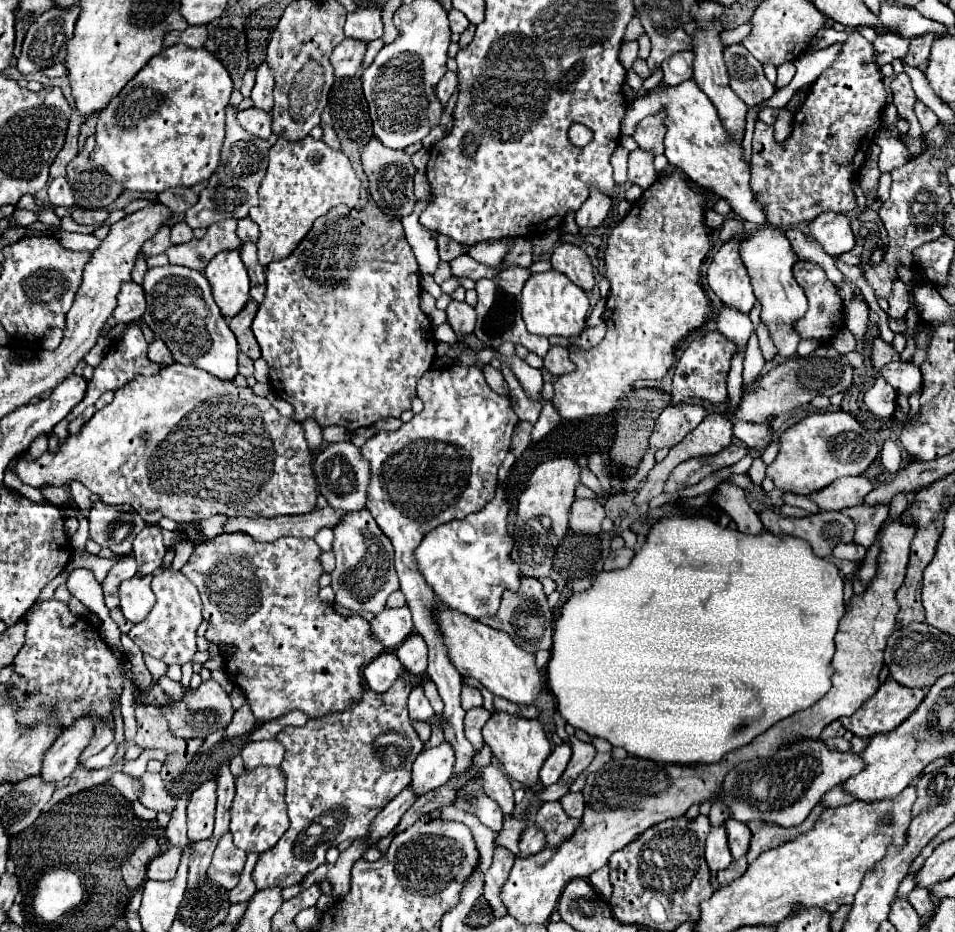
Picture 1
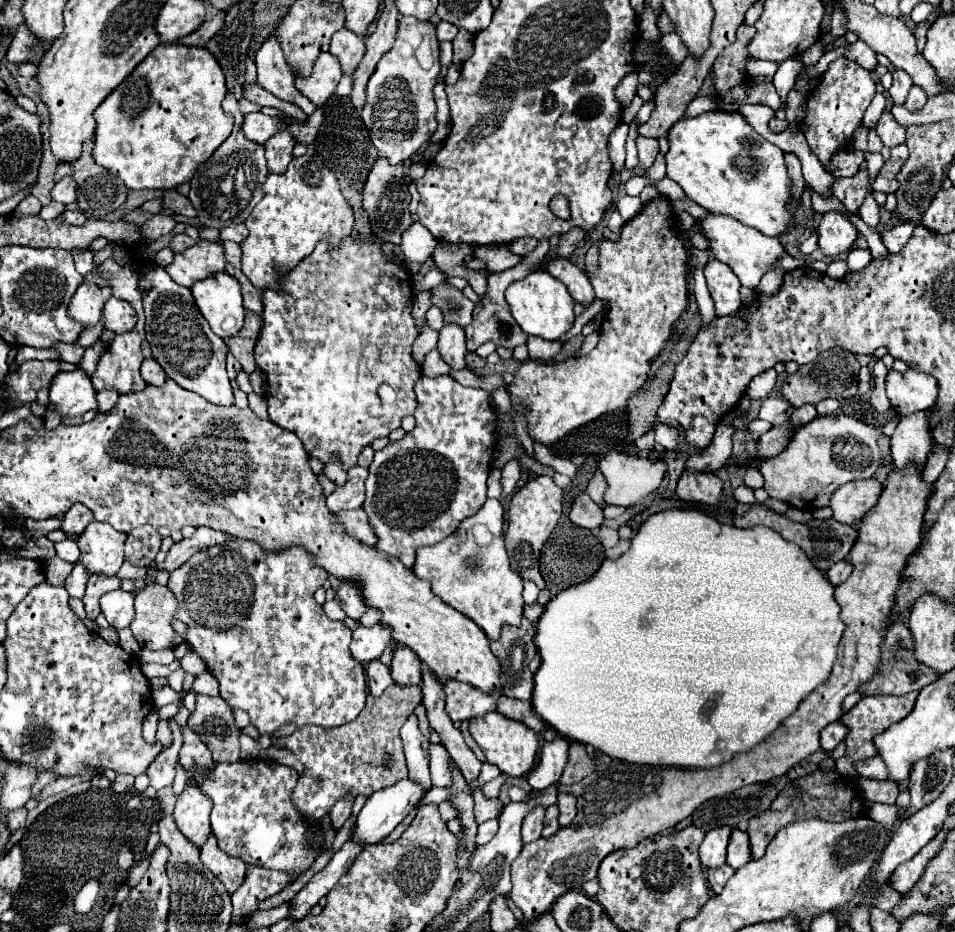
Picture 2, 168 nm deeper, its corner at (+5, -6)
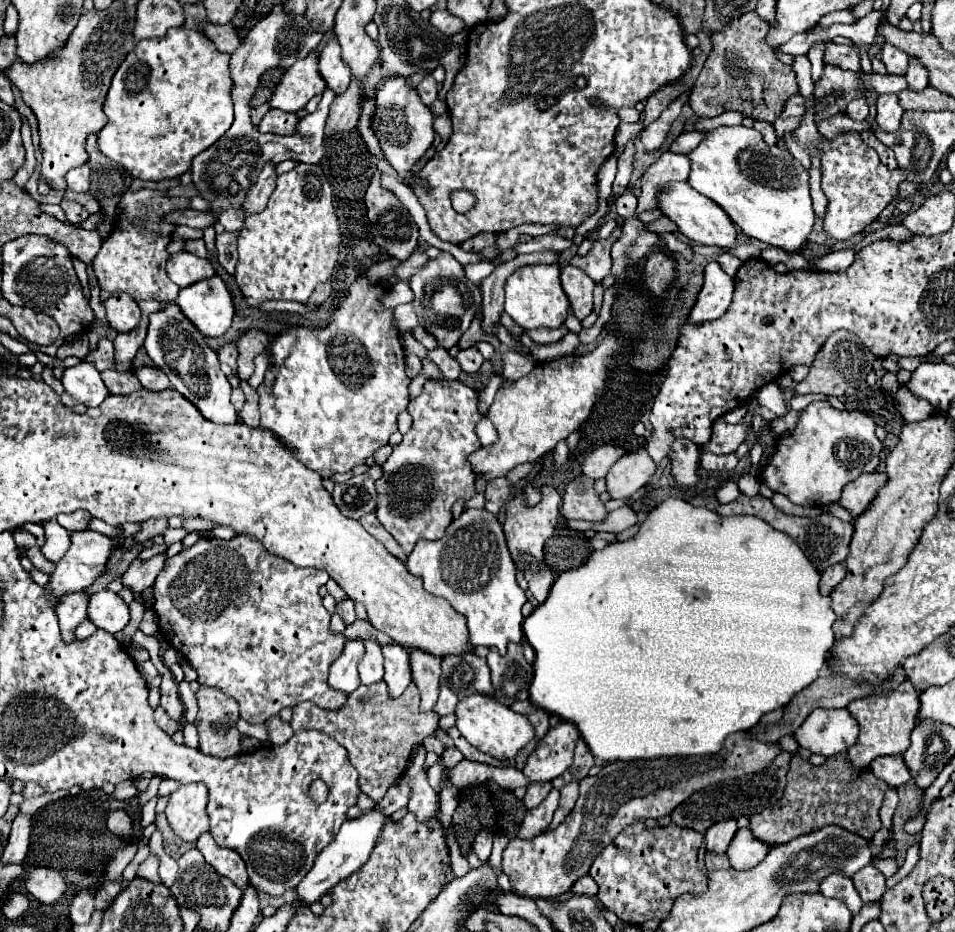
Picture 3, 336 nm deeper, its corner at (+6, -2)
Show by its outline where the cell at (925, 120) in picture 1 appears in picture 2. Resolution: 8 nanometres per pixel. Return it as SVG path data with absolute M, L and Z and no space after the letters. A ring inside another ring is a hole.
M914 85L914 87L910 89L910 93L908 93L908 97L906 97L906 103L904 103L904 105L906 105L910 111L918 111L918 109L922 109L922 107L924 107L926 99L928 99L928 95L926 95L918 85Z

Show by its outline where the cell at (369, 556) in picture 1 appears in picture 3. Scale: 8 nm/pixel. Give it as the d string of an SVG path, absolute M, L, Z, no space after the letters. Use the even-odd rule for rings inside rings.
M345 599L345 601L341 601L339 605L337 605L337 611L341 613L341 617L345 619L345 623L349 625L349 623L353 623L357 617L355 617L355 609L353 609L353 601L351 599Z

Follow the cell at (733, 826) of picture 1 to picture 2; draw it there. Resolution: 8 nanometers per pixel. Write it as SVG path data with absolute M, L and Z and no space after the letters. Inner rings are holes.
M734 829L730 835L730 843L728 843L728 861L726 863L734 869L740 869L750 859L752 859L752 851L750 851L748 835L742 833L740 829Z

